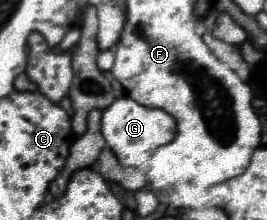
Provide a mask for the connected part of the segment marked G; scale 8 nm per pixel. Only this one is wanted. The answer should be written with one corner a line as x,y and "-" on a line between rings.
124,96
114,100
114,104
102,112
101,133
122,166
142,166
160,146
174,140
176,120
164,110
144,108
132,98

